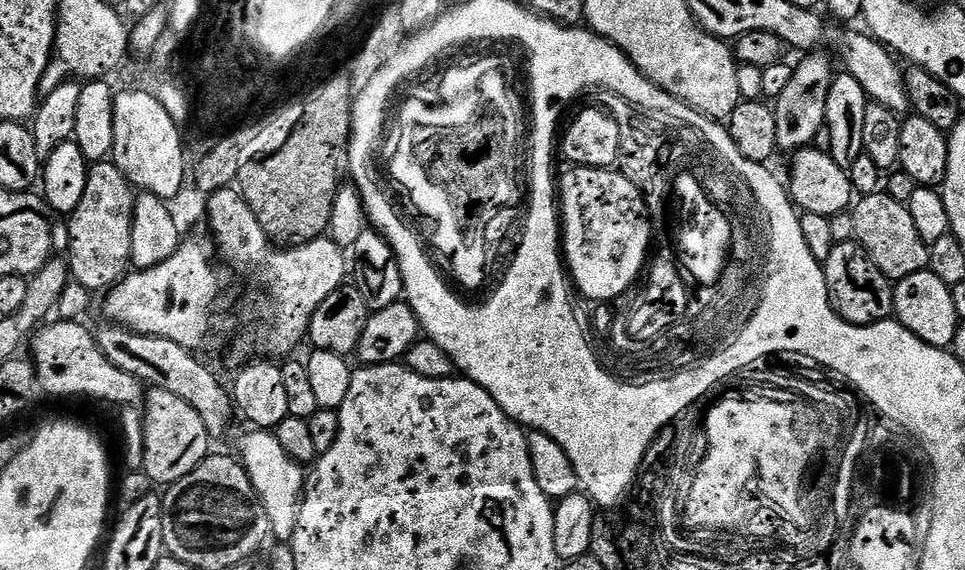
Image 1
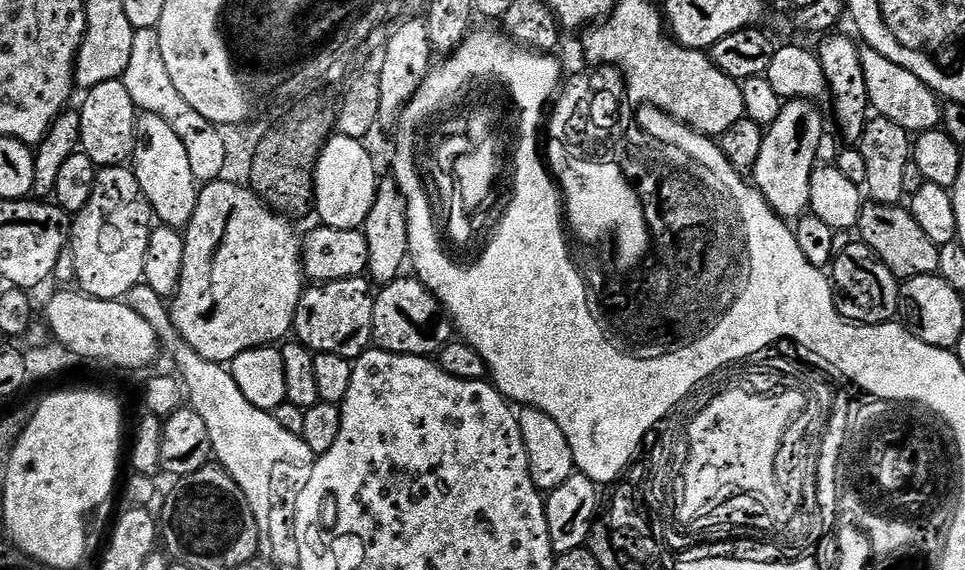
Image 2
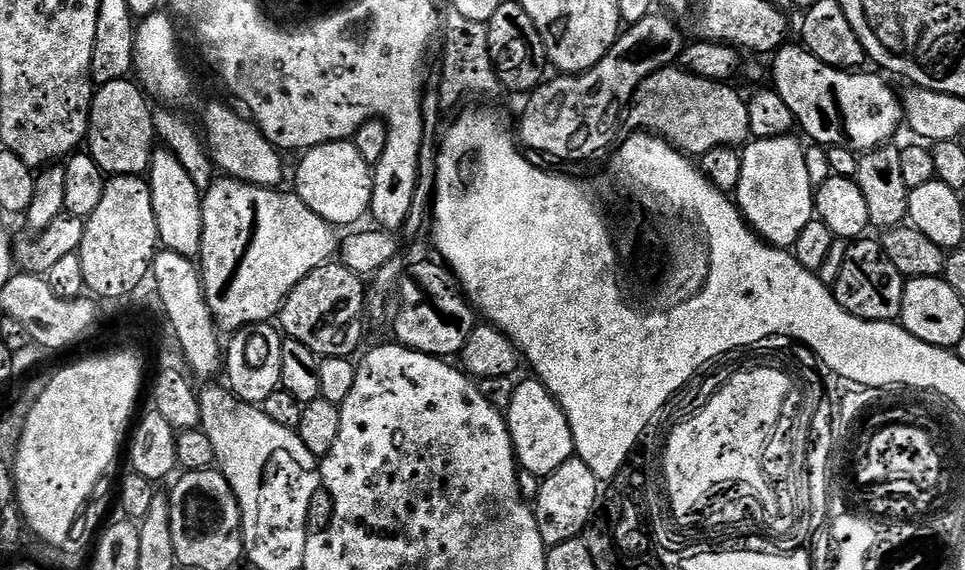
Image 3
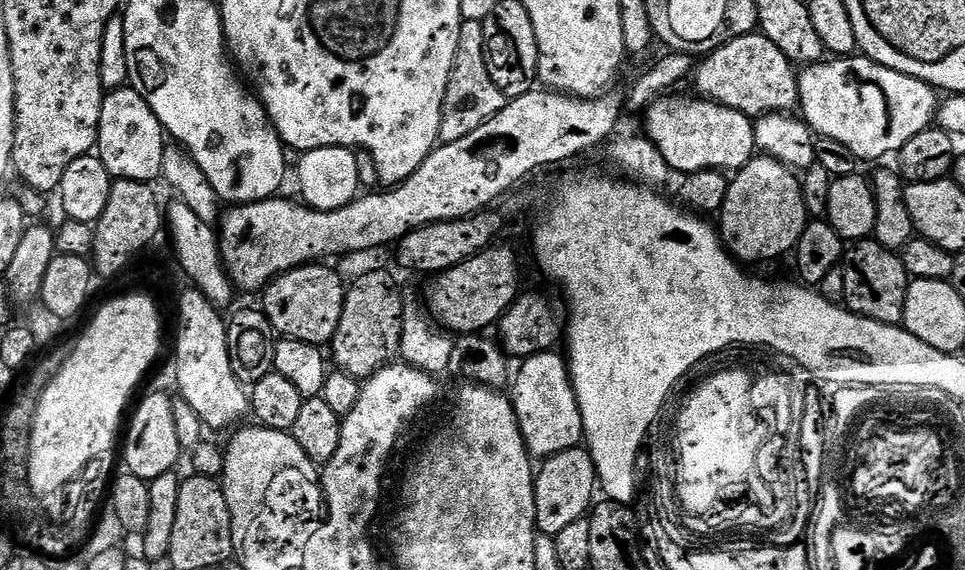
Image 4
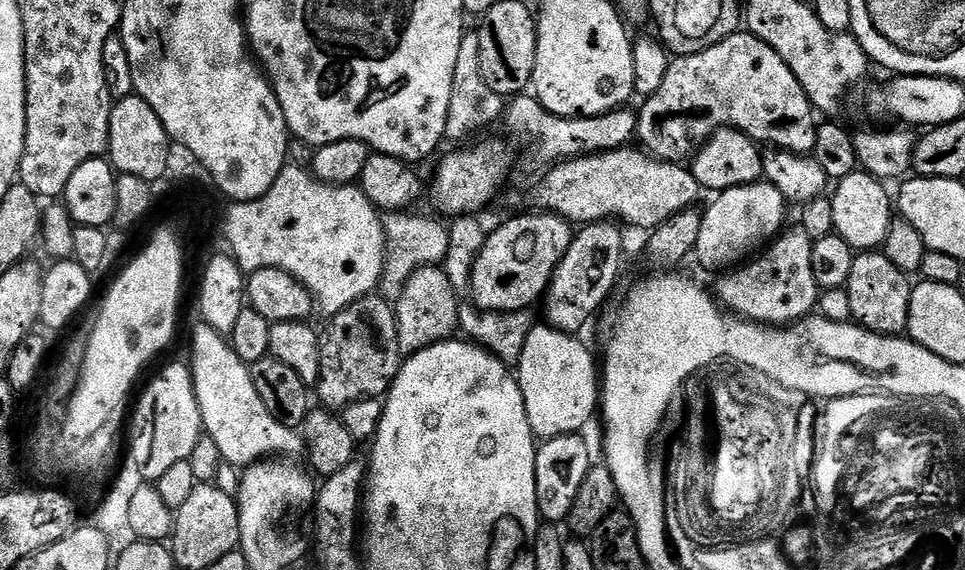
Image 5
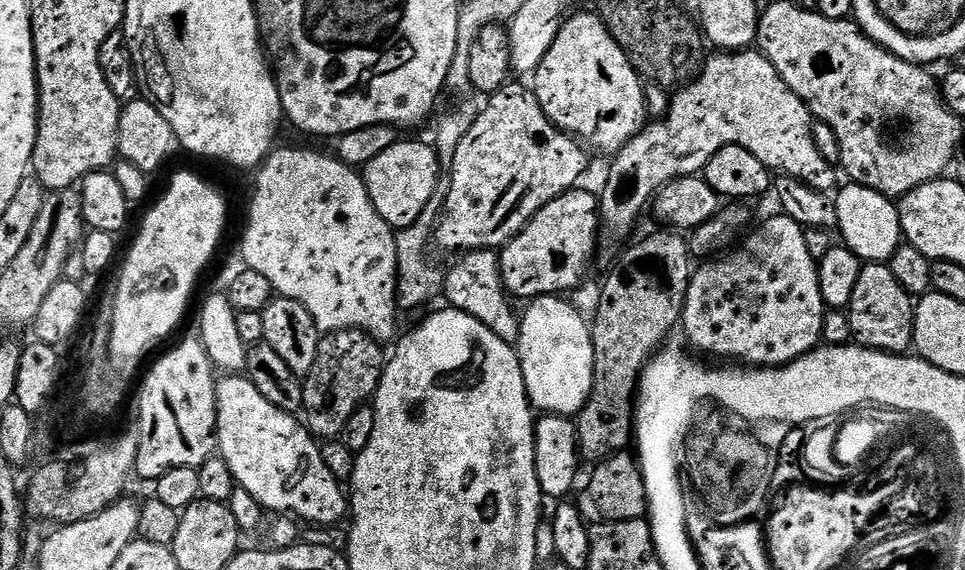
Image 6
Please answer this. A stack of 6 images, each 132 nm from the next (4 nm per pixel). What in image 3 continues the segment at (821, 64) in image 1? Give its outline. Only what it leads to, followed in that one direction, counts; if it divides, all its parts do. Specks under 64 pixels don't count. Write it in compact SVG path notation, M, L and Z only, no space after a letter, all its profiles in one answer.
M789 134L765 140L753 139L743 149L742 179L738 181L734 193L736 207L748 221L753 232L766 243L785 250L795 249L798 238L802 238L802 230L806 230L806 226L814 219L814 187L806 168L806 148L794 137L795 135Z

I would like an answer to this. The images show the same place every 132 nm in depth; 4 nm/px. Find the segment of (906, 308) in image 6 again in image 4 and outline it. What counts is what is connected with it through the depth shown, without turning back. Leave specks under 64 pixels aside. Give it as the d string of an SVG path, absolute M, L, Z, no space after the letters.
M875 238L855 241L845 251L842 267L846 282L843 303L848 311L883 324L899 325L903 321L910 277L893 249L882 246Z

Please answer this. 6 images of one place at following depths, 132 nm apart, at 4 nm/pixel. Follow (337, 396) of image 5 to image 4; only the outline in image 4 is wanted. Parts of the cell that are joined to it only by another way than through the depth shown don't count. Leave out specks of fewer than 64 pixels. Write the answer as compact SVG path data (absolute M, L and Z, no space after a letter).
M372 270L351 281L345 291L342 321L330 342L333 363L359 380L395 363L400 355L405 303L395 278L386 270Z

